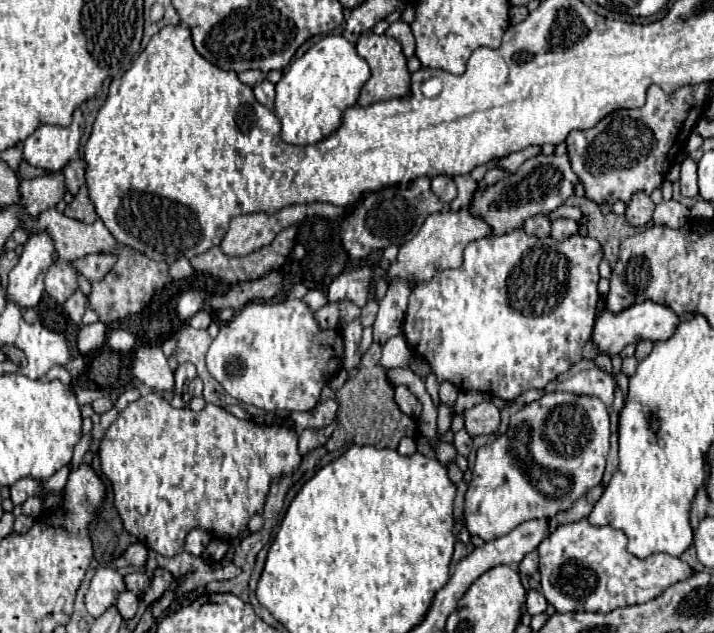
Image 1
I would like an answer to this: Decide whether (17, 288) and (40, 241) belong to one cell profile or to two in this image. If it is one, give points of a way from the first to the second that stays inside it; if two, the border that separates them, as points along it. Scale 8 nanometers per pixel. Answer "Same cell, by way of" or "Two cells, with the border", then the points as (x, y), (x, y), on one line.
Same cell, by way of (30, 273)

